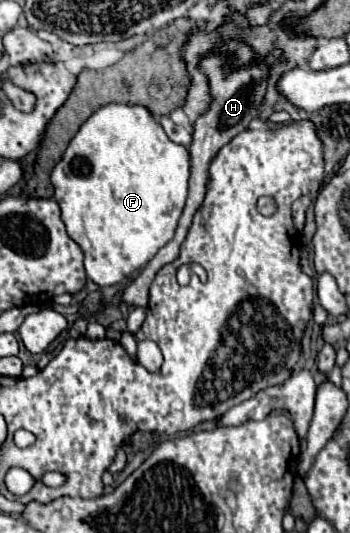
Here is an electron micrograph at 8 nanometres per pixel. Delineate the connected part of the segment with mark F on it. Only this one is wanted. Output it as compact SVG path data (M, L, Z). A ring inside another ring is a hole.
M107 104L99 108L69 142L61 162L51 172L55 200L63 208L67 234L85 252L85 270L89 280L99 286L117 284L137 268L143 268L161 246L165 246L177 228L187 198L189 150L167 138L165 130L145 110L145 106Z

